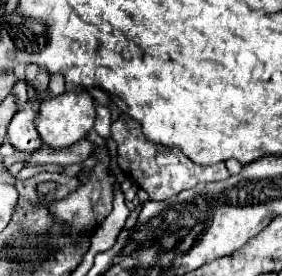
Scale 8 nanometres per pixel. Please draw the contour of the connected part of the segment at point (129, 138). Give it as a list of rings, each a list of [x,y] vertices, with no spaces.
[[[121,114],[117,122],[111,124],[111,138],[117,142],[117,160],[121,170],[125,172],[125,176],[133,178],[139,188],[149,194],[151,200],[167,200],[171,196],[177,196],[185,188],[193,188],[199,182],[217,182],[229,176],[223,162],[215,166],[197,166],[185,154],[181,154],[181,150],[149,142],[141,132],[141,126],[127,114]]]

